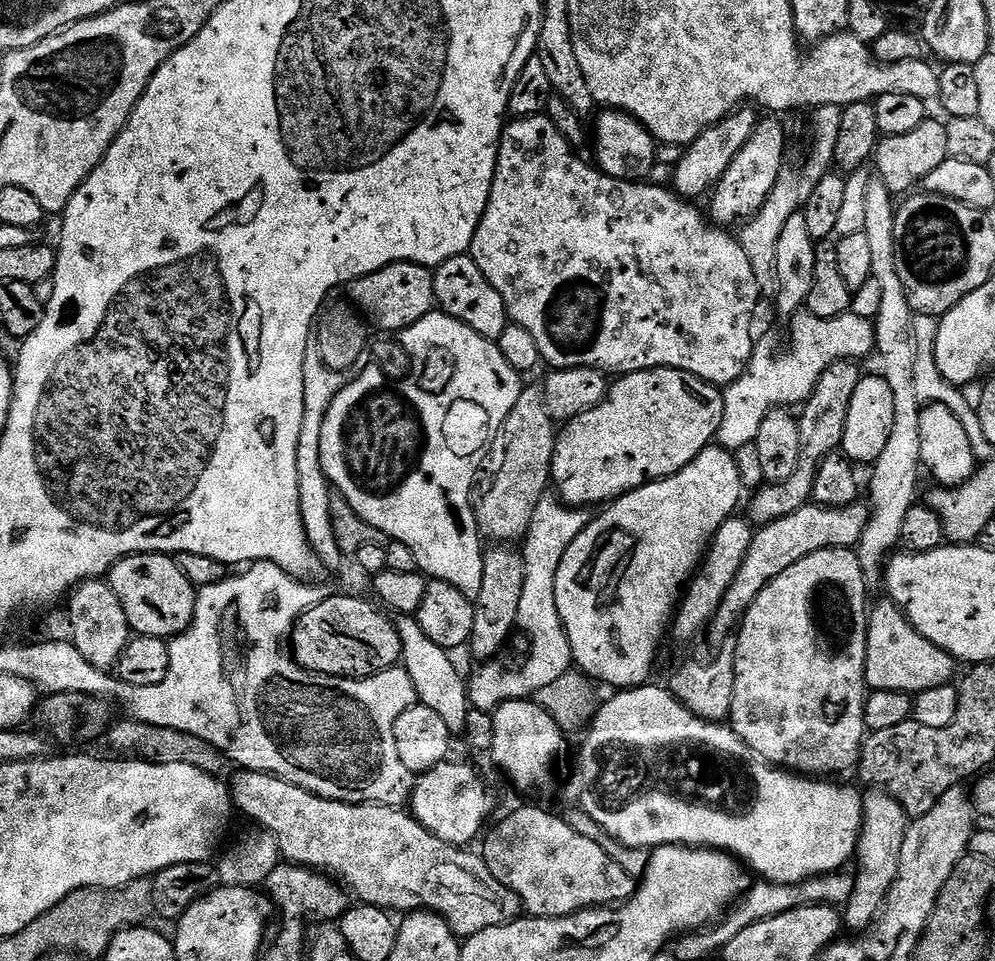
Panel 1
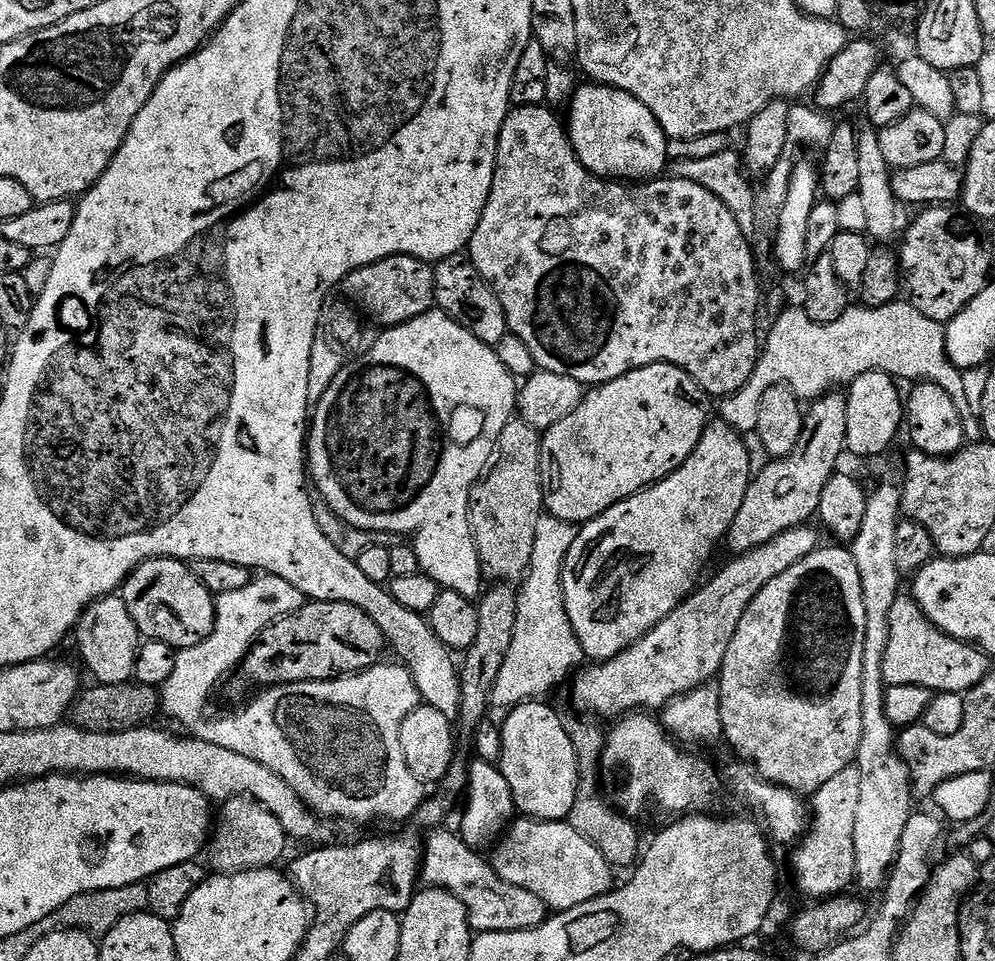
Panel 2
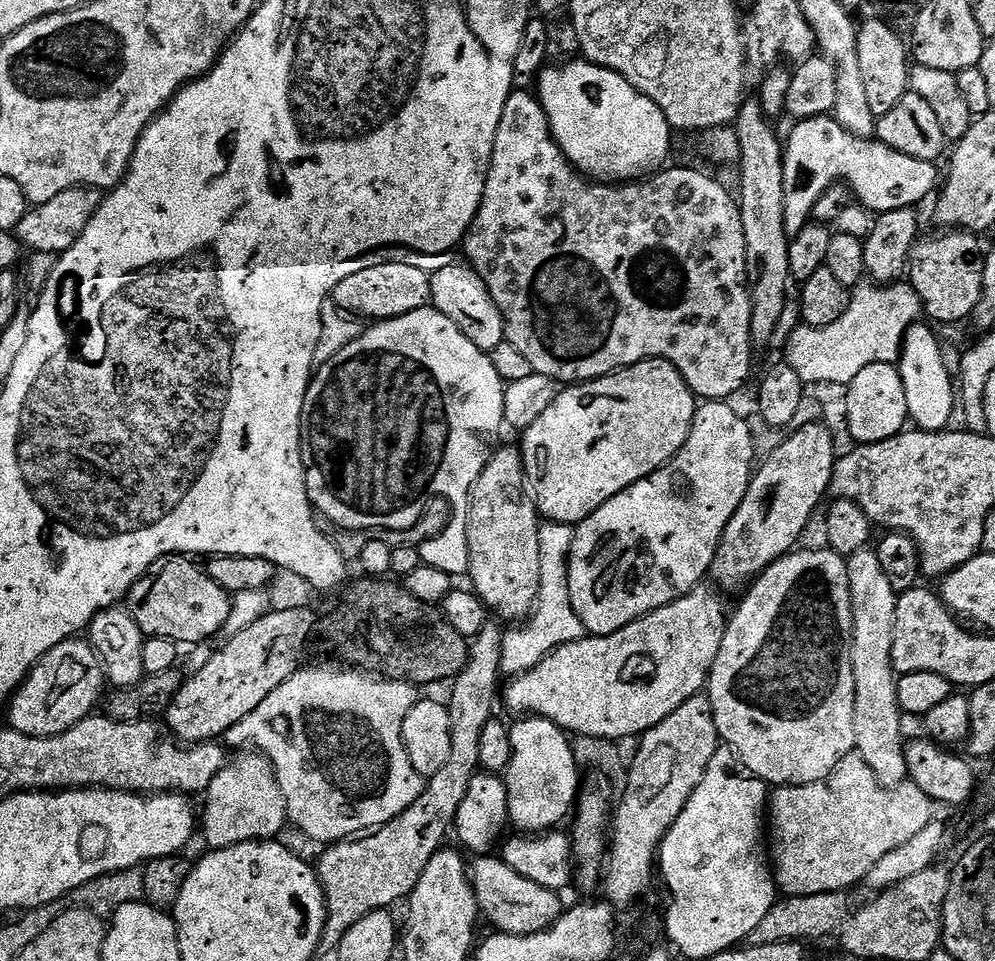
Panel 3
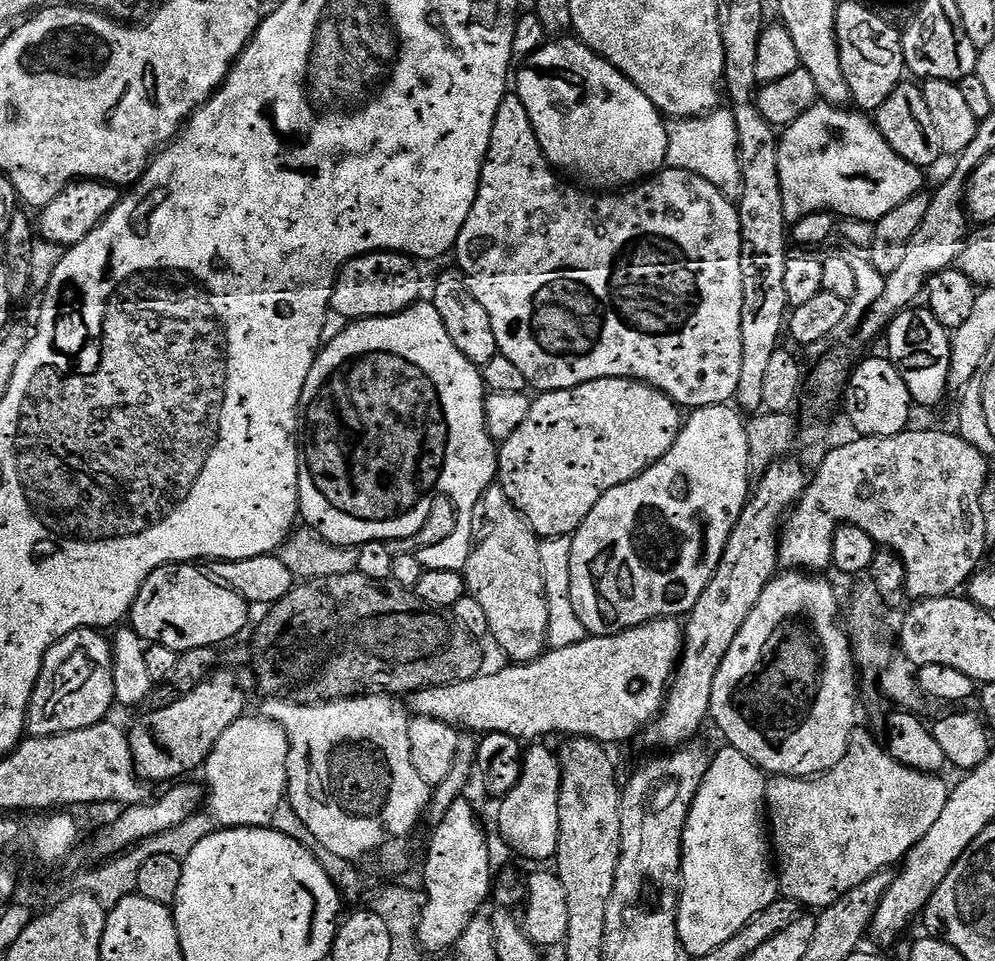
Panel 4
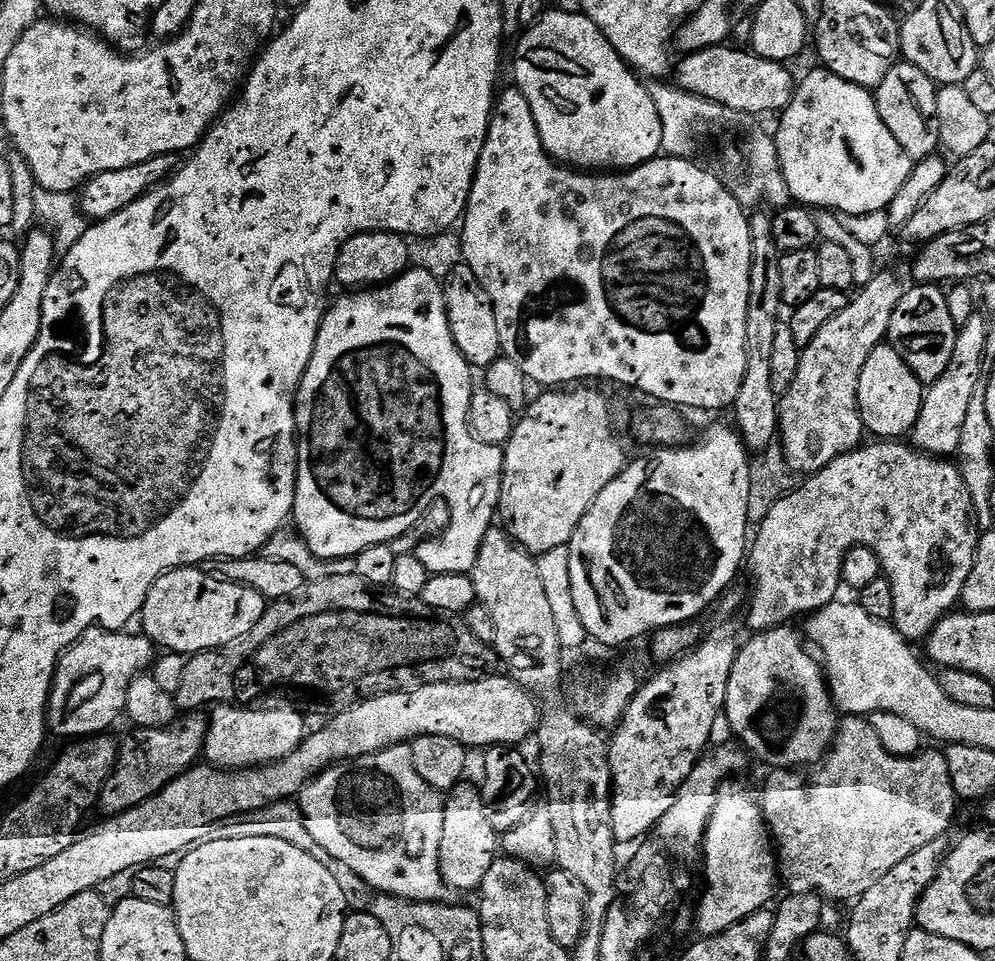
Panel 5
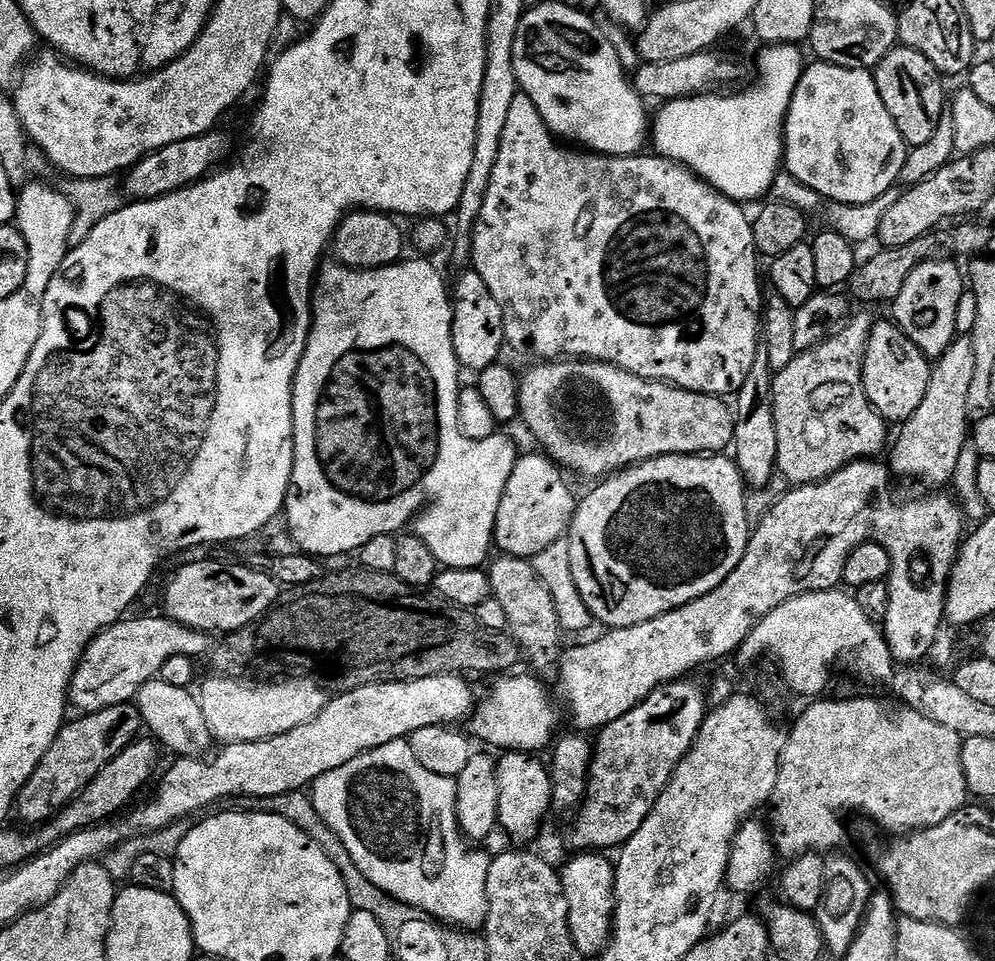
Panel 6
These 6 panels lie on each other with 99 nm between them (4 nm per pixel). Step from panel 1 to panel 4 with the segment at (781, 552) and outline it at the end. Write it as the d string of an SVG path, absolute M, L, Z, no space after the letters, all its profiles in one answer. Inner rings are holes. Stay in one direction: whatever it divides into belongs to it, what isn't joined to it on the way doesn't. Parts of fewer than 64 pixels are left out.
M676 618L667 620L651 620L648 624L643 624L637 628L632 628L629 632L619 632L616 636L592 636L586 638L577 644L571 644L565 648L545 651L539 660L533 660L530 664L513 663L512 668L504 668L501 672L496 672L493 676L481 674L467 680L461 684L447 684L445 688L424 688L420 692L411 693L413 713L416 716L429 716L435 720L441 720L453 726L459 726L461 729L467 730L472 734L487 734L489 732L497 732L498 734L506 734L514 736L521 741L527 742L535 736L548 736L551 732L561 732L562 737L584 737L590 740L596 740L603 746L611 746L610 744L624 744L627 740L632 740L636 735L643 733L655 721L656 717L664 710L666 697L670 691L670 685L673 683L676 675L677 667L680 663L680 657L684 651L686 641L686 632L682 627L681 621Z

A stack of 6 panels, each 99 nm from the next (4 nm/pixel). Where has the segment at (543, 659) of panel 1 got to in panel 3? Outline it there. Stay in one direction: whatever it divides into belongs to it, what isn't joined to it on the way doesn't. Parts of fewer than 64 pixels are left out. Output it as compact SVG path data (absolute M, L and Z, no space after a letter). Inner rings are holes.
M544 522L538 534L538 598L532 615L517 632L507 631L500 651L500 670L505 677L517 678L535 668L545 656L564 644L585 639L586 633L570 602L568 559L576 533L568 524Z

